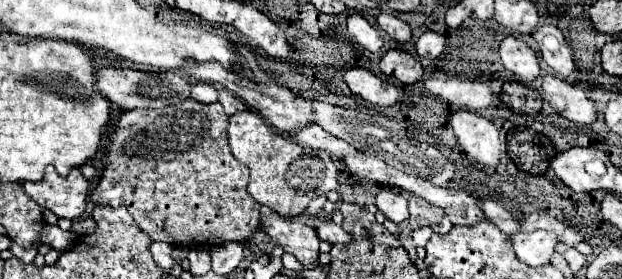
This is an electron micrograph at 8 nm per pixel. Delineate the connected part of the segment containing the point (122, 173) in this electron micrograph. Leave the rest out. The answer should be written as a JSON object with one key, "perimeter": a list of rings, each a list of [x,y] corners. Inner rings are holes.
{"perimeter":[[[185,99],[177,105],[171,107],[163,107],[163,109],[133,109],[133,111],[125,111],[119,115],[117,123],[113,125],[113,129],[107,133],[107,153],[103,155],[103,173],[101,179],[97,183],[97,187],[91,191],[89,195],[89,203],[93,203],[95,207],[119,207],[125,205],[131,213],[131,217],[135,219],[135,223],[153,239],[153,241],[165,241],[177,247],[217,247],[229,241],[245,241],[247,237],[251,237],[259,225],[259,215],[261,215],[261,205],[251,199],[251,195],[247,193],[247,183],[249,183],[249,169],[239,163],[229,145],[227,145],[227,125],[229,125],[229,117],[225,115],[221,103],[197,103],[193,99]]]}

